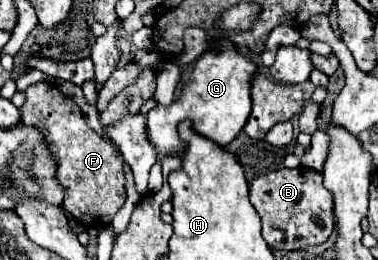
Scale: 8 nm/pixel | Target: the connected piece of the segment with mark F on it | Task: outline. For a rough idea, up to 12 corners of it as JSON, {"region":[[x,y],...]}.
{"region":[[54,84],[28,86],[22,122],[52,146],[62,208],[106,228],[124,204],[118,150]]}

